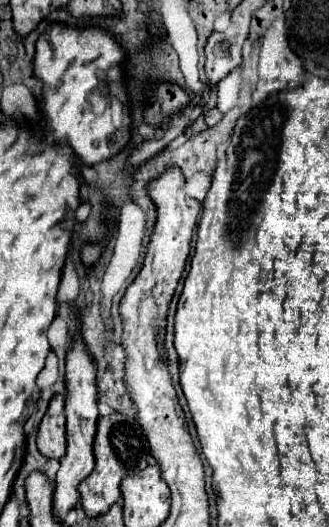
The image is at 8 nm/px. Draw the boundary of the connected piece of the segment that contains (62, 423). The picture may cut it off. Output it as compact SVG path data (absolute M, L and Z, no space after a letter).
M54 396L46 416L40 422L38 430L38 450L60 460L66 454L66 416L64 416L64 396Z

